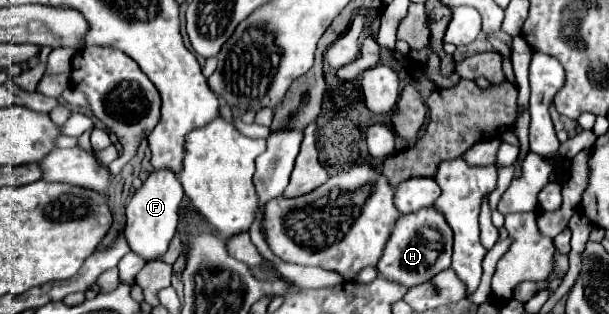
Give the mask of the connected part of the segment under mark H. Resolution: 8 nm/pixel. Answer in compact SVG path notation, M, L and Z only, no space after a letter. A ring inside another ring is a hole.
M425 207L421 211L401 215L395 221L391 237L377 263L377 271L381 277L391 279L407 289L415 285L423 285L437 273L451 267L451 245L453 245L453 233L445 217L433 207Z

